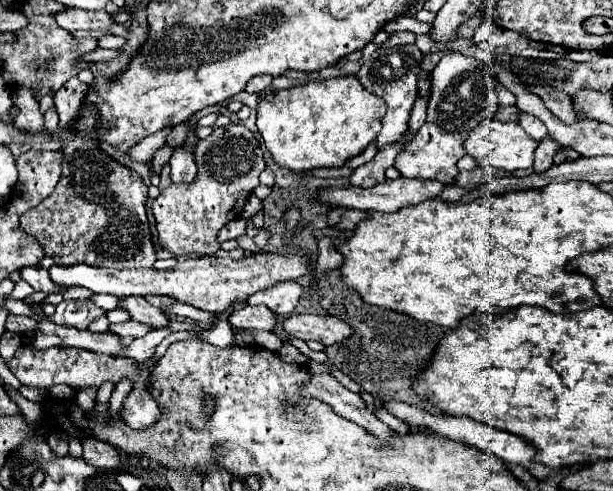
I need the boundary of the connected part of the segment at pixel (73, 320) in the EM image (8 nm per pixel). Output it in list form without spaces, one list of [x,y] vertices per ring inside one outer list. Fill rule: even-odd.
[[[72,300],[72,302],[60,302],[56,306],[56,314],[50,316],[50,320],[62,326],[74,326],[78,330],[86,330],[88,324],[100,316],[106,316],[106,310],[96,306],[92,300]]]

